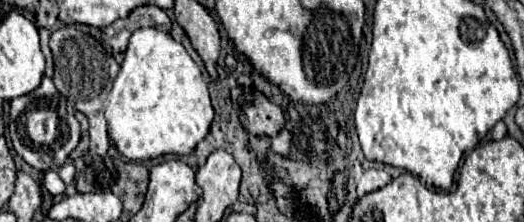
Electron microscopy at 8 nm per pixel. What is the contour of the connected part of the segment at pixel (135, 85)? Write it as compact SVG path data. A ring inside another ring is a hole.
M145 27L129 39L121 71L107 97L105 119L117 151L131 161L145 161L165 153L191 153L211 127L213 107L207 83L185 47L169 33Z

